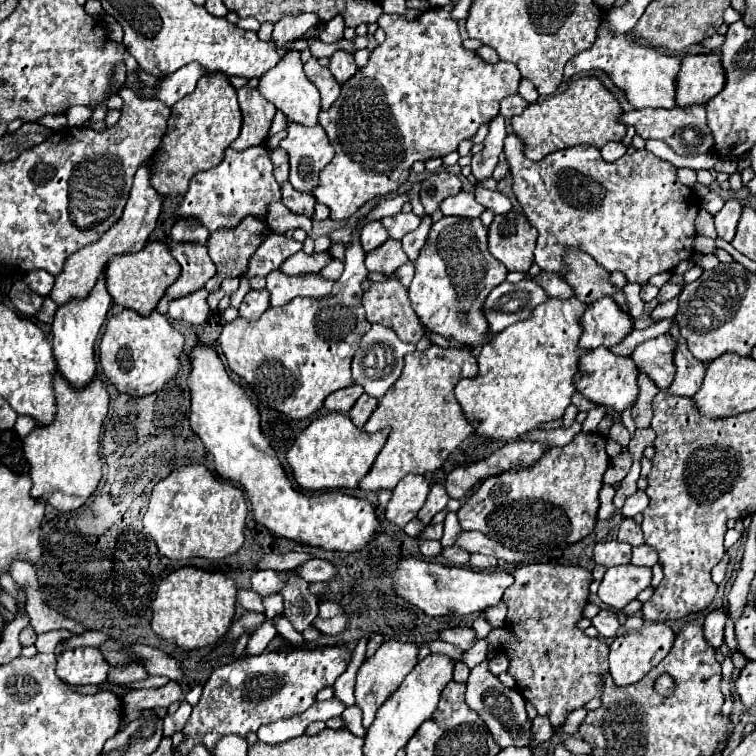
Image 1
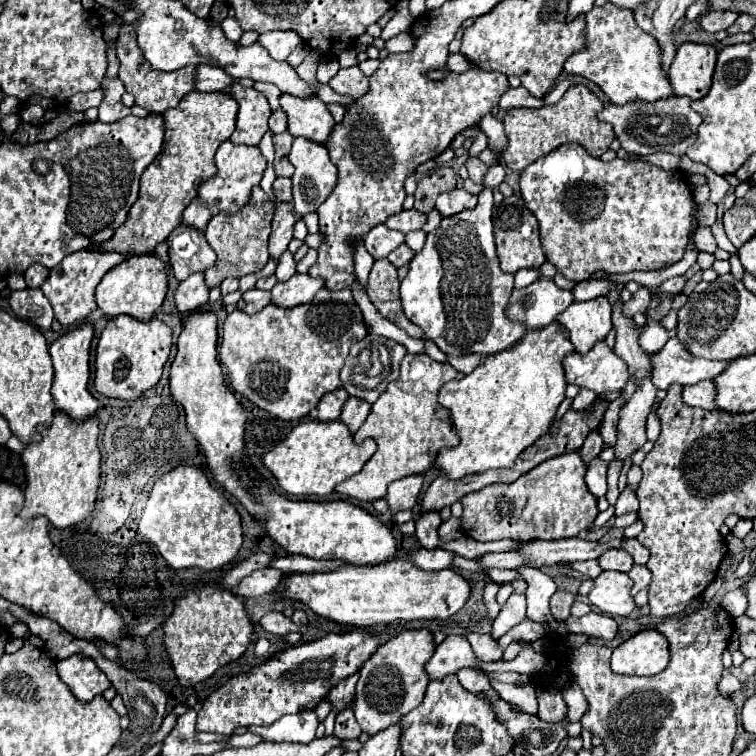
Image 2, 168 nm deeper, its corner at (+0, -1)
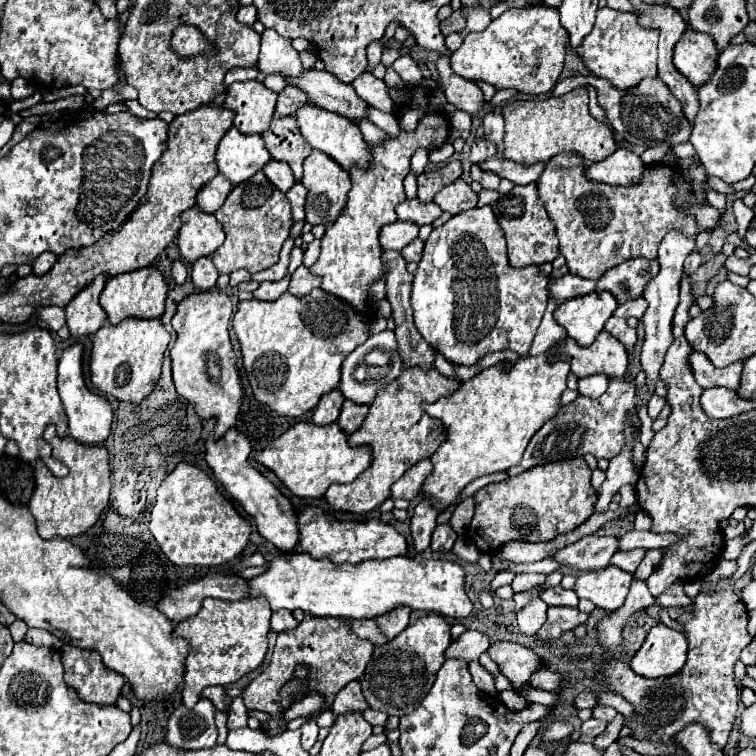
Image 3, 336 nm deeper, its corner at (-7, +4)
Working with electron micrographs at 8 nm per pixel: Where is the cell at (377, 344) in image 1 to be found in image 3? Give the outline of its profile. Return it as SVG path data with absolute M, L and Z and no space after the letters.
M391 330L371 334L365 344L361 344L357 350L353 350L345 358L341 366L339 392L345 396L345 400L351 400L355 404L371 404L377 396L377 390L385 388L399 374L401 374L401 362L399 362L399 354L395 346L395 334Z

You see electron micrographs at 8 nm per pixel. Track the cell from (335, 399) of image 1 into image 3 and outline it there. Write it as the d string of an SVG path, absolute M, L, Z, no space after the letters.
M337 390L321 396L321 400L313 412L313 418L311 418L313 424L319 424L319 426L333 424L339 418L339 410L341 410L343 402L345 402L345 398Z

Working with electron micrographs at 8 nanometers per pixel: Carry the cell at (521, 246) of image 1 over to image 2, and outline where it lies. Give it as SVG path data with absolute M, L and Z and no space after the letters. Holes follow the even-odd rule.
M512 195L500 203L500 207L494 209L494 237L496 237L496 251L500 257L500 267L506 273L516 273L520 269L536 269L540 267L546 257L542 253L540 237L538 237L538 221L532 217L532 213L524 207L522 197ZM528 225L530 233L522 233L522 227Z

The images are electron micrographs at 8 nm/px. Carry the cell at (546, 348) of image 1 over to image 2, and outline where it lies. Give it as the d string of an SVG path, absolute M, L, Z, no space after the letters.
M554 321L548 327L526 331L526 335L506 351L484 357L482 363L462 381L448 381L440 389L438 401L452 411L452 423L458 431L460 445L452 449L442 449L438 453L436 465L442 469L442 473L446 473L450 479L460 479L468 473L484 473L488 469L512 467L516 457L526 447L534 445L542 435L546 435L550 425L554 423L558 405L564 401L564 391L568 383L564 379L562 359L570 351L574 351L574 347L568 335L562 333L562 325Z

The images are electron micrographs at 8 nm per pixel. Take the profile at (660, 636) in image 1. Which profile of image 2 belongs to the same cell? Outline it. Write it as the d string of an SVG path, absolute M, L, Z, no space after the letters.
M642 629L612 651L610 669L616 675L656 675L668 665L668 639L656 629Z

